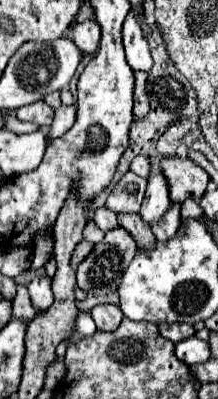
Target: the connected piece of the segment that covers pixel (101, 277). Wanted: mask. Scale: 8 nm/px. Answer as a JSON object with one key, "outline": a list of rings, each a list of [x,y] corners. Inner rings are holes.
{"outline":[[[125,229],[105,233],[105,239],[101,243],[97,243],[95,249],[87,255],[87,259],[79,265],[77,287],[83,289],[85,293],[93,293],[93,295],[109,295],[109,293],[117,291],[117,285],[121,283],[121,277],[123,277],[125,269],[129,267],[129,261],[135,257],[135,253],[137,253],[137,245],[135,245],[133,237],[129,237],[129,233],[125,233]]]}

